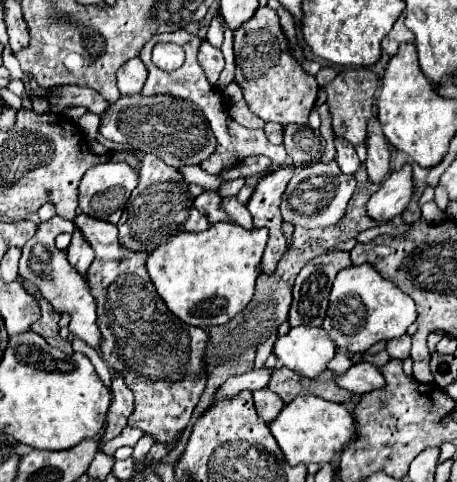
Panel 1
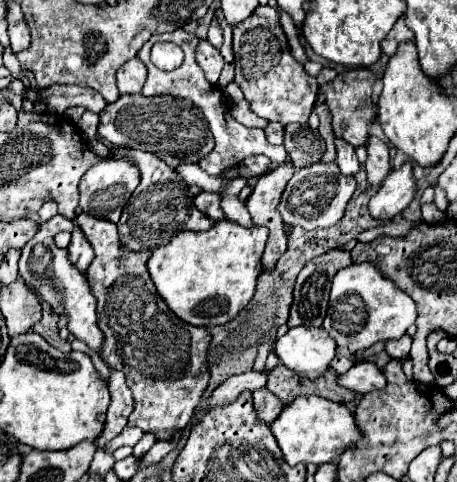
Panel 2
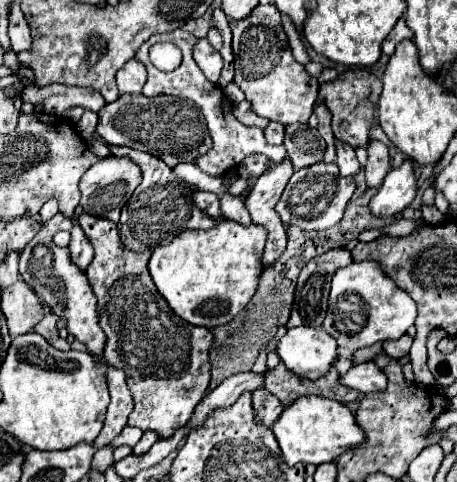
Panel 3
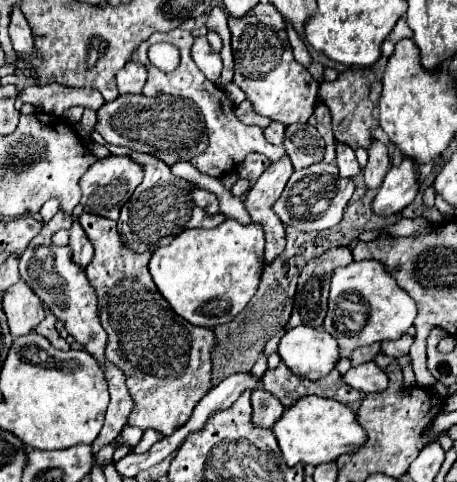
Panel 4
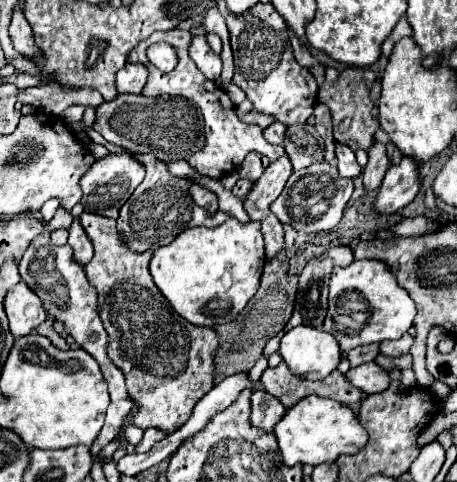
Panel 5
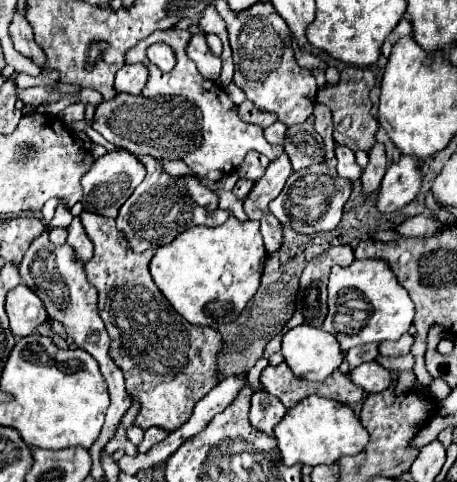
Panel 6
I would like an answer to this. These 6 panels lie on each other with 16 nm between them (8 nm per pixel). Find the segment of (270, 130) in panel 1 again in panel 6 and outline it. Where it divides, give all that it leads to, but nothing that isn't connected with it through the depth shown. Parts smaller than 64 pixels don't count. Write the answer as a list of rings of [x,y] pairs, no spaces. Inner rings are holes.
[[[274,122],[272,126],[266,128],[266,140],[272,142],[272,144],[282,144],[286,130],[288,130],[286,124],[282,124],[282,122]]]

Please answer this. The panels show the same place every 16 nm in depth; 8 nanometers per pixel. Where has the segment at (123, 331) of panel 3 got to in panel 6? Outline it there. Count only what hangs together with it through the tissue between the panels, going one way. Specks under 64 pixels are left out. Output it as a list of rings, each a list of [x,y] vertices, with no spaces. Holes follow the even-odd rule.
[[[82,212],[82,224],[94,244],[94,256],[86,264],[86,274],[98,290],[98,312],[112,340],[110,358],[124,372],[128,392],[142,402],[142,408],[136,416],[136,426],[140,426],[142,430],[148,430],[150,426],[162,426],[172,432],[190,420],[194,404],[218,384],[218,354],[222,350],[222,336],[210,326],[190,324],[168,304],[148,272],[152,248],[136,254],[124,240],[122,232],[116,228],[114,218]]]

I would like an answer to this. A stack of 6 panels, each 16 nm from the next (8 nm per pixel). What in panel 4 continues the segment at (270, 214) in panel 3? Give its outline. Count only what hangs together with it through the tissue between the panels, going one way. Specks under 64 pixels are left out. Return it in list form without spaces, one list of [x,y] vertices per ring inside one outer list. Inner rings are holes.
[[[282,156],[278,162],[272,162],[264,174],[254,182],[250,192],[244,198],[244,206],[252,218],[264,228],[266,236],[266,252],[264,258],[274,260],[284,250],[284,226],[272,212],[272,204],[278,200],[280,192],[284,190],[288,178],[292,176],[292,164],[288,156]]]

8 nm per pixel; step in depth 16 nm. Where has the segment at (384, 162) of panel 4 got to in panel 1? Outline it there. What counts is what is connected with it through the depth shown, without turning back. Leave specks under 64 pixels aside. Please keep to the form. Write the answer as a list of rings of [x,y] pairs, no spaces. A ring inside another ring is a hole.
[[[376,134],[368,136],[366,146],[368,146],[368,160],[366,160],[368,182],[380,184],[388,176],[388,172],[390,172],[390,148]]]

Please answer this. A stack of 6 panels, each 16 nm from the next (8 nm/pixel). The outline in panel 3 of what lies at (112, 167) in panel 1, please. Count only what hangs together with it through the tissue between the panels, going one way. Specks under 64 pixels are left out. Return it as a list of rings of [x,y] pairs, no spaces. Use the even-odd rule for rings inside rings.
[[[106,156],[102,160],[98,160],[92,168],[86,170],[86,174],[80,180],[80,206],[84,208],[86,214],[92,216],[100,216],[100,218],[108,218],[118,222],[120,218],[120,210],[122,206],[128,202],[128,198],[132,196],[134,188],[140,184],[140,166],[134,164],[130,158],[126,156]]]

